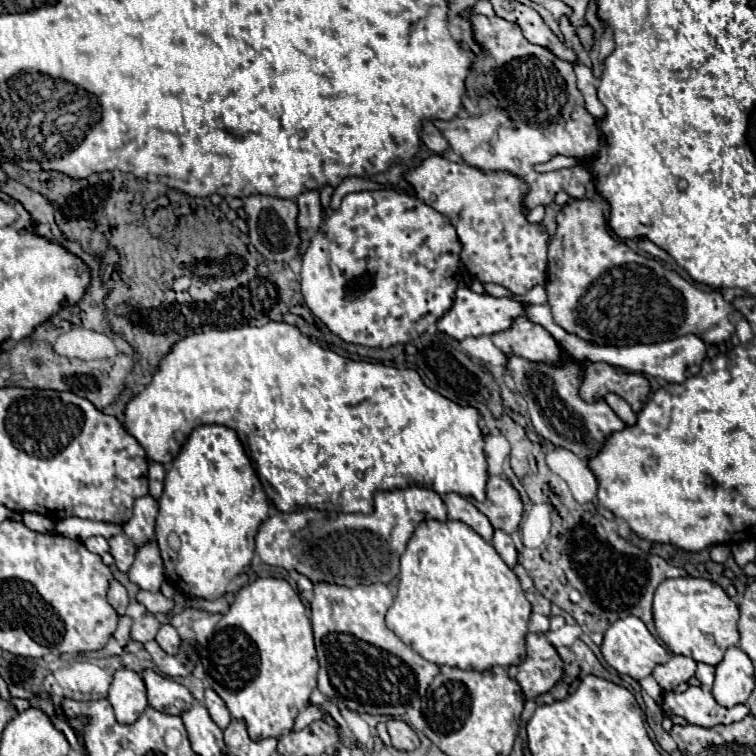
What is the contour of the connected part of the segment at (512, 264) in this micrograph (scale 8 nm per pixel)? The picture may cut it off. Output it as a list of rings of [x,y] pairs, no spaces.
[[[429,156],[421,166],[409,170],[405,180],[415,188],[419,200],[435,208],[455,226],[463,244],[461,262],[481,282],[495,282],[517,296],[533,286],[545,284],[549,236],[541,224],[531,224],[523,212],[527,184],[511,172],[481,172],[469,164],[455,164],[443,156]]]

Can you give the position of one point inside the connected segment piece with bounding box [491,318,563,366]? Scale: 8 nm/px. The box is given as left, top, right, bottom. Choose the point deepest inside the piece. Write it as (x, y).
(525, 338)

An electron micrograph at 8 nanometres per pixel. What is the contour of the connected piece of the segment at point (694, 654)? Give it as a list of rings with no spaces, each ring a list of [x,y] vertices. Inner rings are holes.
[[[671,578],[659,584],[653,598],[653,620],[659,638],[675,654],[691,656],[697,662],[717,666],[729,646],[739,644],[737,630],[739,610],[737,604],[725,594],[725,590],[703,578]]]

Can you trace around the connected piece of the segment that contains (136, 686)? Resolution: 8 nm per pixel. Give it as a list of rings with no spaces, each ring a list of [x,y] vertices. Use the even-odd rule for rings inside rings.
[[[127,668],[117,670],[109,688],[109,702],[121,724],[135,722],[147,708],[147,694],[141,676]]]

